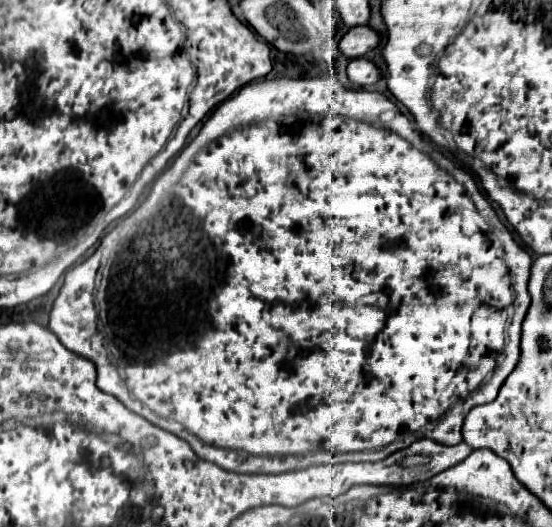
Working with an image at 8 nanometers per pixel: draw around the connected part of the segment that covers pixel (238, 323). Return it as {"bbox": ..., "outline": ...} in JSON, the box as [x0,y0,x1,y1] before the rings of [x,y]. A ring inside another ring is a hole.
{"bbox":[49,78,532,474],"outline":[[[277,78],[254,81],[243,86],[229,100],[225,100],[209,116],[207,120],[209,126],[205,130],[211,132],[215,128],[223,128],[223,108],[227,110],[227,130],[229,132],[225,132],[221,140],[213,140],[213,144],[205,144],[201,152],[199,148],[187,148],[193,140],[185,144],[178,155],[172,158],[168,166],[153,181],[142,204],[130,210],[132,212],[128,215],[111,223],[110,229],[93,245],[97,245],[94,253],[87,258],[85,253],[64,273],[64,282],[59,296],[53,302],[53,310],[49,314],[49,330],[61,340],[61,344],[67,350],[89,358],[97,366],[97,388],[99,390],[117,396],[131,412],[187,440],[191,448],[195,450],[195,454],[199,454],[199,458],[213,462],[231,472],[281,474],[285,470],[307,468],[313,464],[375,462],[375,460],[387,458],[395,450],[401,450],[419,438],[431,438],[447,446],[459,444],[463,440],[461,426],[463,426],[467,412],[477,404],[487,404],[495,400],[501,384],[505,382],[505,378],[513,372],[513,368],[519,362],[521,322],[529,308],[527,280],[530,277],[532,258],[529,258],[529,254],[521,246],[515,244],[507,228],[501,224],[501,220],[493,212],[487,197],[477,186],[475,178],[446,158],[435,149],[436,146],[433,147],[432,143],[427,144],[425,140],[419,140],[418,136],[422,137],[422,135],[419,134],[415,124],[401,113],[393,102],[389,102],[384,94],[344,87],[335,78]],[[155,206],[157,206],[157,212],[153,214],[153,218],[147,220],[147,224],[145,222],[137,224],[139,256],[137,252],[119,252],[109,268],[107,292],[105,292],[105,300],[109,304],[107,314],[109,314],[109,324],[113,328],[115,344],[121,348],[125,362],[127,362],[127,366],[122,367],[122,370],[117,370],[115,363],[110,362],[107,358],[107,352],[103,348],[105,340],[97,327],[98,313],[95,308],[95,298],[93,298],[95,274],[101,266],[109,264],[111,250],[119,242],[117,238],[123,236],[129,230],[129,226],[133,226],[133,222],[129,224],[129,220],[139,218],[139,214],[141,218],[147,216],[149,212],[153,212]],[[137,274],[139,274],[139,296],[131,298],[131,294],[137,292],[135,288]],[[511,302],[515,306],[515,312],[513,312],[511,326],[509,326],[507,352],[503,352],[507,306]],[[207,316],[211,320],[211,324],[207,326],[209,330],[205,330],[199,336],[197,322],[203,324]]]}

